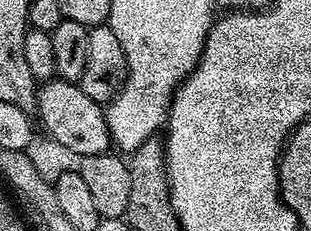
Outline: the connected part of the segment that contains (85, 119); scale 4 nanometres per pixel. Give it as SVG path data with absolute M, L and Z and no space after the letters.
M53 78L39 85L36 97L38 124L50 139L68 147L78 157L102 154L113 147L105 109L80 88L79 83Z

